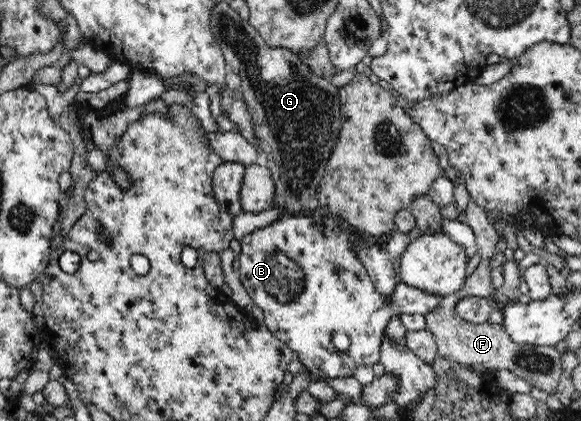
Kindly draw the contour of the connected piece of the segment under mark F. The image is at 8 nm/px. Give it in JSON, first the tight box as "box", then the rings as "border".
{"box":[424,305,562,394],"border":[[[435,305],[435,309],[424,314],[425,327],[436,339],[438,355],[450,357],[457,363],[476,367],[477,371],[493,369],[509,369],[517,377],[525,379],[534,388],[539,388],[548,394],[557,393],[562,373],[561,353],[555,347],[521,345],[513,342],[504,324],[472,324],[462,320],[456,309]]]}

